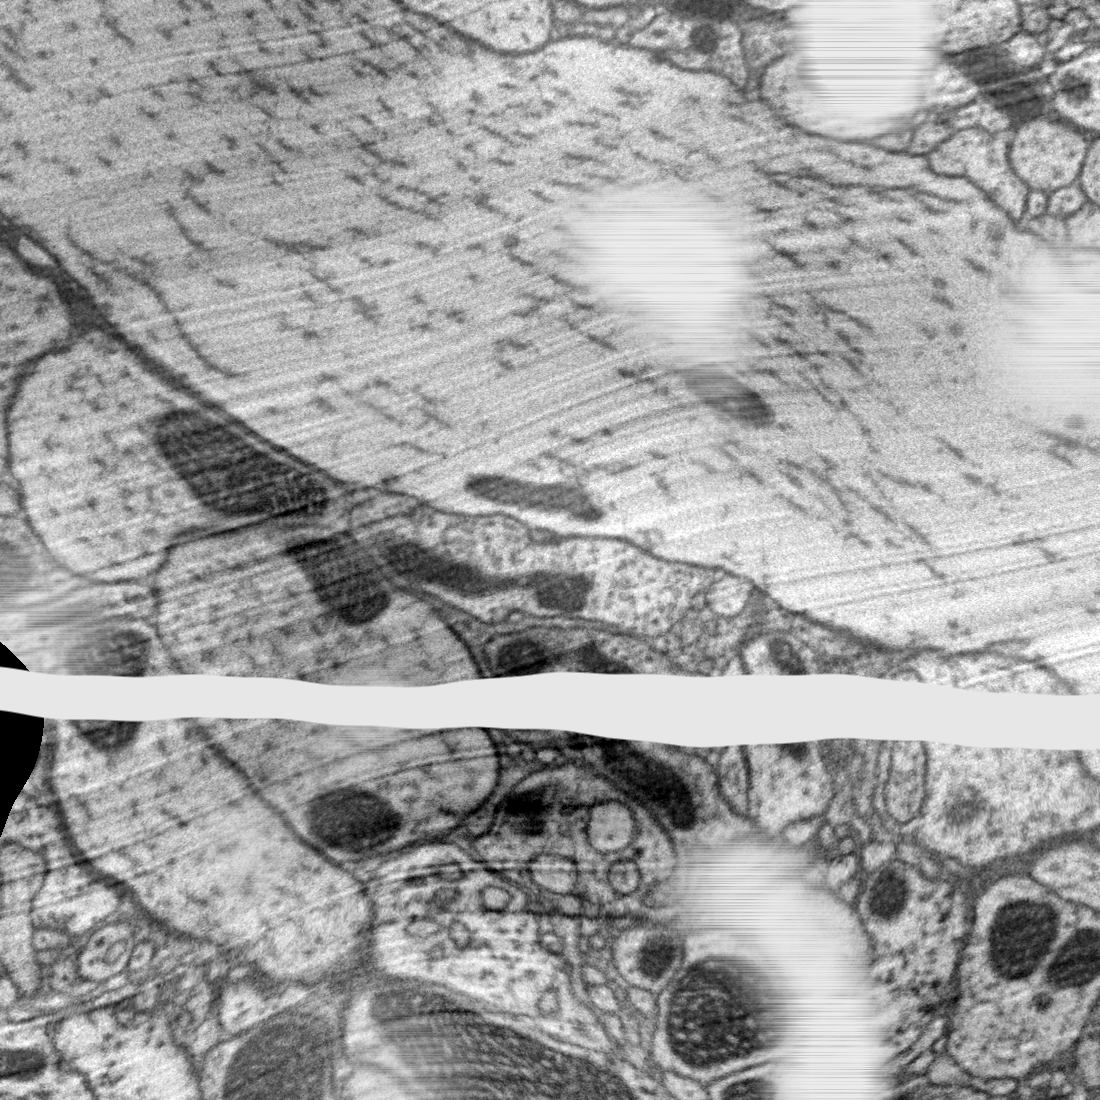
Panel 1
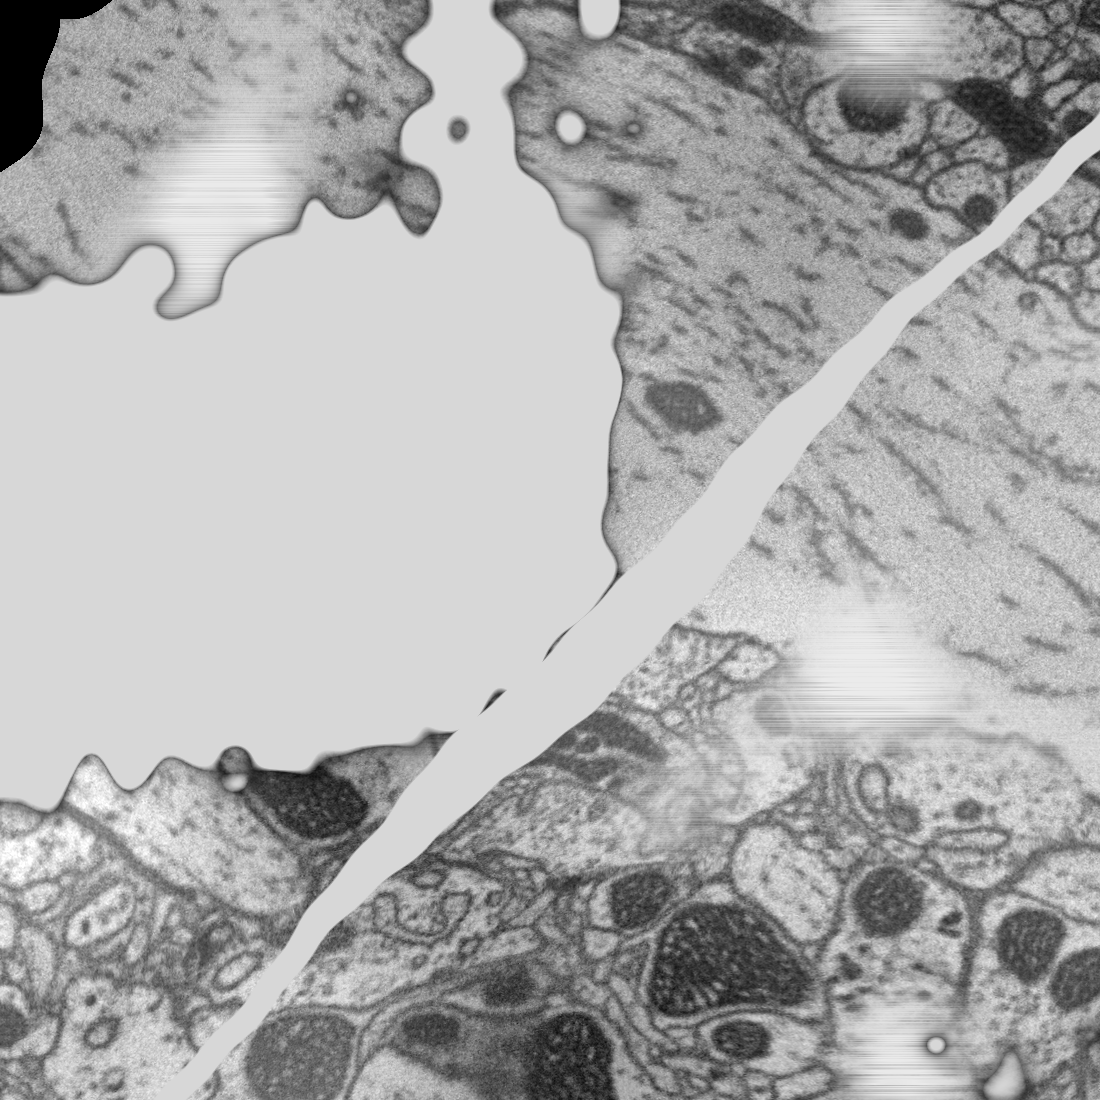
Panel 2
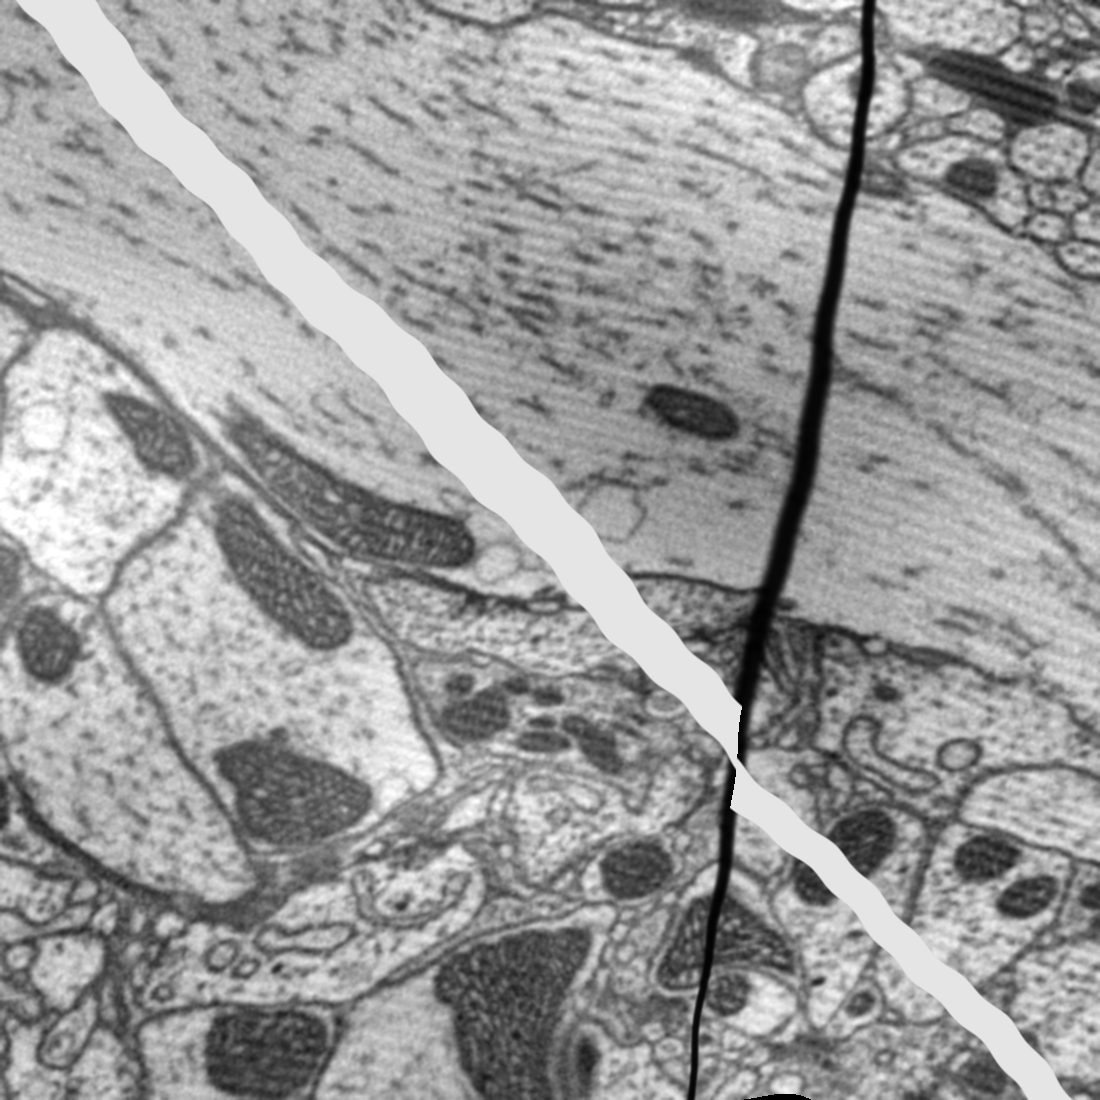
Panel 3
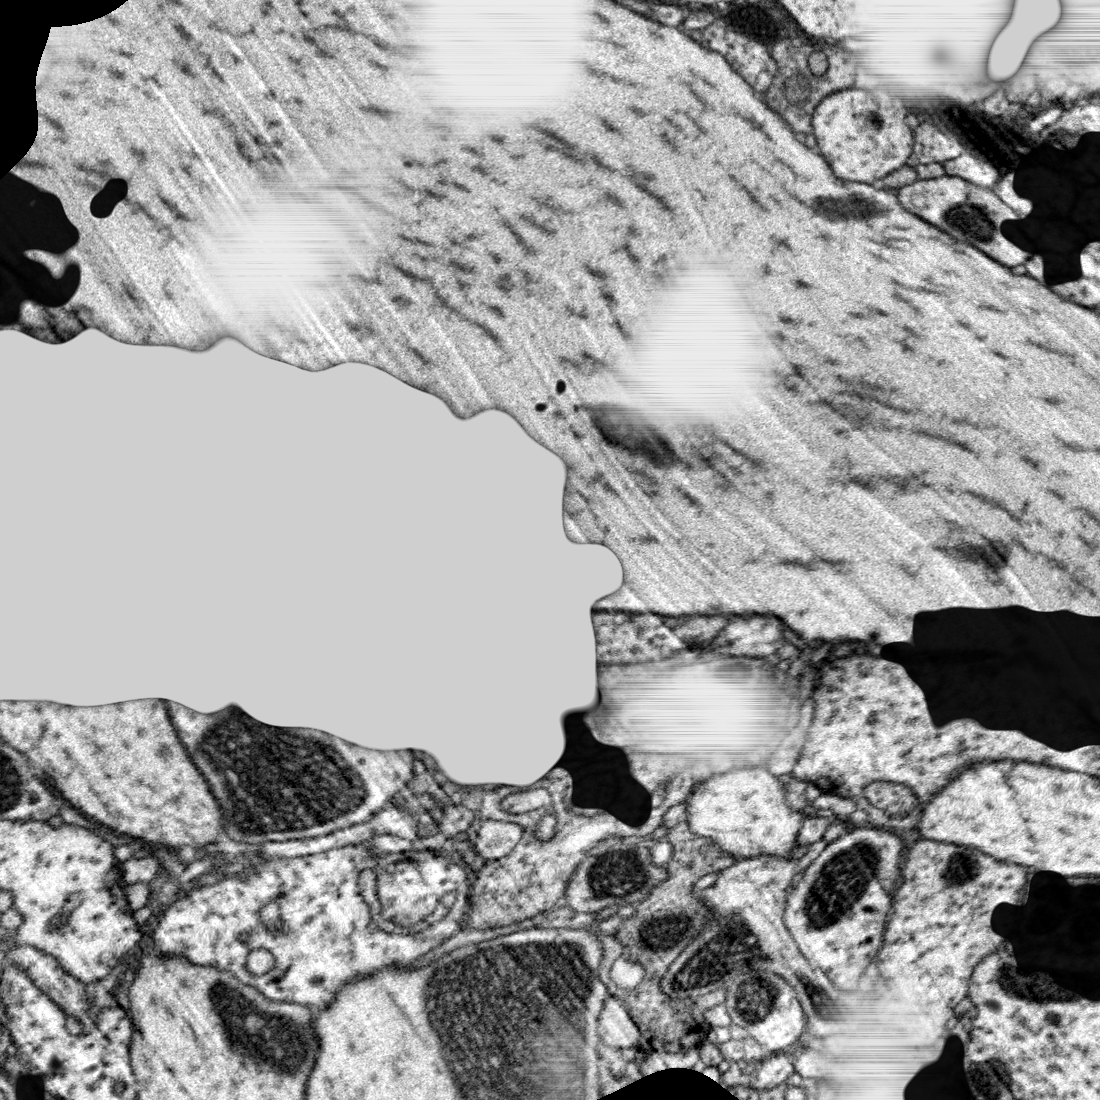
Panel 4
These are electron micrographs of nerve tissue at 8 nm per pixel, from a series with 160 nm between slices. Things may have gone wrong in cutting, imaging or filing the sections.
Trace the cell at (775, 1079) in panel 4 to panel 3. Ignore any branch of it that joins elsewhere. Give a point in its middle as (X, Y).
(736, 1089)

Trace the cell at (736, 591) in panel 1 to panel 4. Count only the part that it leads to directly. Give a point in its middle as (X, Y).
(755, 637)

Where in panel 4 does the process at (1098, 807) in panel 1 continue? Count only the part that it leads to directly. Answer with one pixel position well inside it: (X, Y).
(920, 724)

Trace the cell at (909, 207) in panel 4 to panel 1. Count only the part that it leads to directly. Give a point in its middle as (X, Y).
(974, 154)

